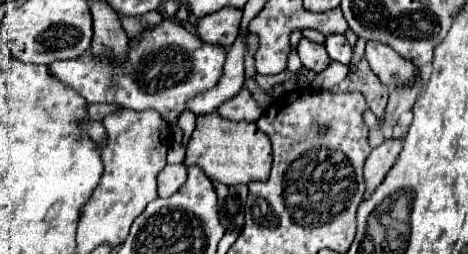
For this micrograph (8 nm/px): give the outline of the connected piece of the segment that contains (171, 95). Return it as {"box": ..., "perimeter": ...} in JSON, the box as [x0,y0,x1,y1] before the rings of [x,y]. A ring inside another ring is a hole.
{"box":[48,18,228,124],"perimeter":[[[166,18],[154,28],[146,28],[142,34],[130,40],[126,58],[122,62],[108,58],[108,56],[94,56],[90,50],[86,50],[82,56],[76,60],[56,60],[48,64],[48,72],[56,76],[62,84],[74,88],[88,104],[114,104],[118,108],[128,108],[128,110],[156,110],[168,124],[176,124],[176,118],[188,108],[188,100],[194,96],[212,90],[224,70],[228,48],[222,48],[220,44],[206,44],[202,42],[196,34],[190,34],[180,22]]]}

